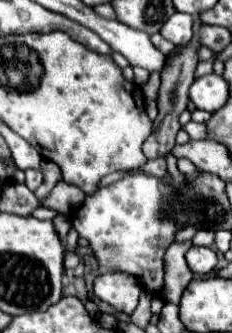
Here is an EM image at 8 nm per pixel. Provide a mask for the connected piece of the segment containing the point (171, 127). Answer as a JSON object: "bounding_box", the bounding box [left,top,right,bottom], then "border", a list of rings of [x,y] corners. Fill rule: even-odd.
{"bounding_box":[143,38,197,158],"border":[[[193,38],[183,50],[181,54],[177,54],[161,72],[161,90],[159,90],[159,116],[157,120],[153,122],[153,132],[151,136],[145,140],[143,144],[143,154],[147,158],[159,158],[159,156],[165,156],[173,150],[175,146],[175,136],[181,128],[179,124],[179,116],[181,112],[187,108],[187,94],[189,94],[189,86],[193,84],[193,72],[195,72],[195,66],[197,66],[197,38]]]}

